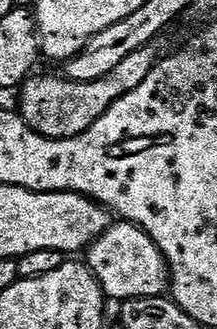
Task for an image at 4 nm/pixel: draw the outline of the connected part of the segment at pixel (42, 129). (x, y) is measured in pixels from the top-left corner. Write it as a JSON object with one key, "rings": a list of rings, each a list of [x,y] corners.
{"rings":[[[164,36],[154,38],[148,45],[142,46],[131,56],[126,56],[123,63],[102,76],[100,81],[73,81],[63,75],[31,75],[22,83],[18,96],[20,107],[18,113],[25,120],[26,126],[38,135],[50,139],[68,139],[82,135],[108,110],[112,104],[128,92],[138,88],[148,73],[169,49]]]}

